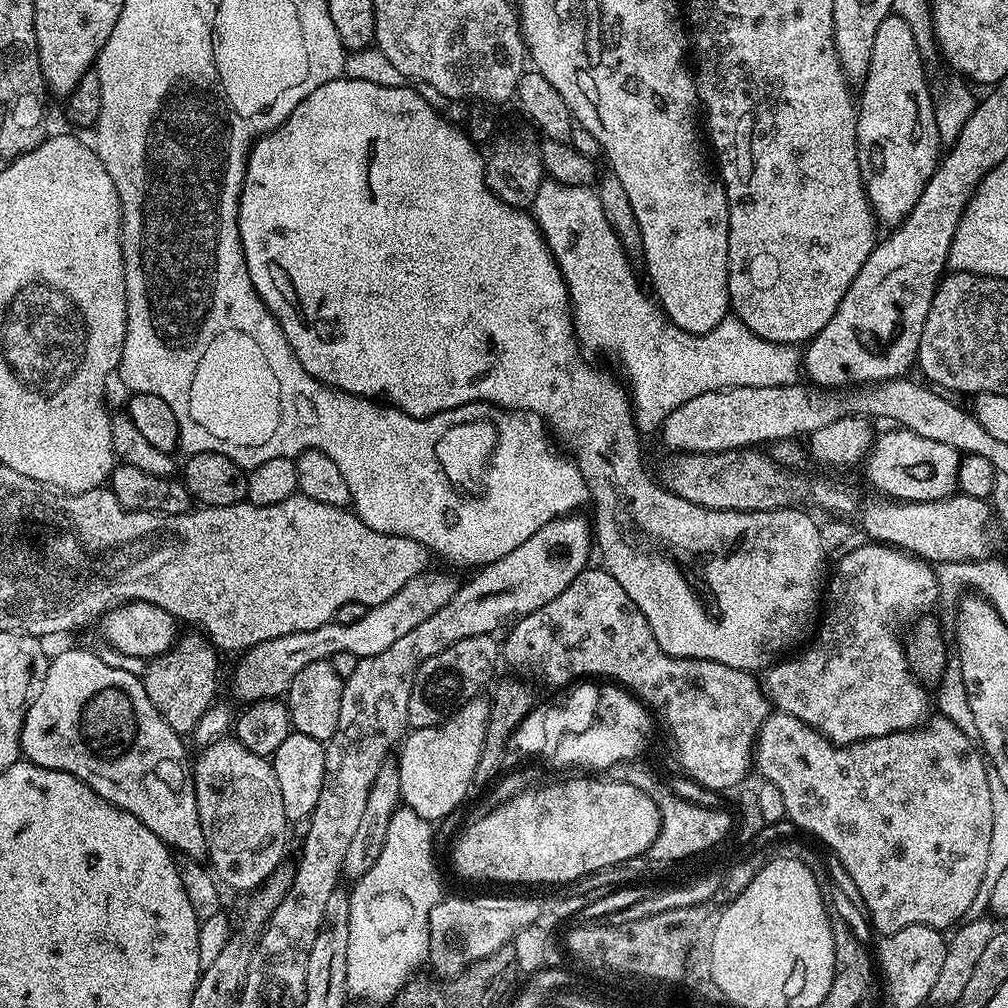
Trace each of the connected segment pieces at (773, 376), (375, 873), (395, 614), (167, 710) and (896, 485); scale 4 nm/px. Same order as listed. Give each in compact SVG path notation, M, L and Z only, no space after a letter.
M545 178L530 212L568 287L568 303L572 306L572 326L576 330L577 344L585 353L609 352L620 363L632 401L632 415L636 417L636 427L641 433L647 434L655 428L657 431L673 410L690 402L690 398L698 398L698 394L703 392L742 386L790 386L801 379L802 352L799 347L758 338L758 334L751 332L734 314L725 316L718 327L704 336L675 328L658 307L657 301L640 289L640 280L632 269L633 261L606 222L602 203L591 187L579 188Z
M399 806L393 812L393 816L386 826L386 838L382 845L382 852L379 854L377 861L374 862L370 870L366 870L362 876L355 881L348 892L348 901L350 902L350 932L348 941L346 942L346 986L348 987L348 996L354 998L357 996L360 1000L369 1000L372 1004L384 1004L395 1000L397 993L406 984L413 975L412 970L418 965L423 965L426 960L428 950L428 919L430 918L430 910L434 910L434 906L439 904L442 899L440 893L440 872L436 869L436 860L432 857L432 828L433 821L426 818L418 818L418 814L414 814L414 810Z
M429 570L421 576L410 578L410 582L406 582L406 586L394 594L394 598L371 605L364 616L358 618L358 622L323 624L318 626L318 630L302 630L298 634L286 634L282 638L270 638L268 642L256 644L239 657L241 660L232 676L232 692L243 702L280 698L287 693L298 670L306 670L310 662L329 661L335 653L351 653L358 657L382 654L382 650L387 650L393 642L398 642L398 638L414 630L414 626L426 622L430 614L438 614L438 610L442 610L442 606L454 598L457 587L458 580L454 577Z
M181 635L171 650L147 661L142 672L146 694L150 694L150 702L154 702L164 721L181 734L192 733L202 714L206 714L206 710L211 708L217 699L216 675L220 672L221 657L203 635L192 635L196 636Z
M899 426L891 430L893 432L880 432L875 437L867 459L862 464L869 482L880 491L877 493L896 502L907 502L944 500L957 491L962 456L954 450L954 446L933 442L931 438L922 438L922 434L914 434Z

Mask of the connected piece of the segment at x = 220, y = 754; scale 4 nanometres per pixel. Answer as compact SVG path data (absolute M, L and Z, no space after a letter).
M225 738L216 740L203 749L204 752L196 760L196 765L191 765L190 775L192 778L192 785L196 791L196 801L198 802L198 822L202 822L202 834L206 834L206 846L208 847L207 859L212 860L210 868L213 873L223 883L228 883L232 888L248 888L247 890L255 890L260 887L264 880L276 868L281 867L284 856L284 847L288 844L288 828L290 828L290 821L286 818L286 809L282 807L282 790L278 790L278 778L272 769L271 759L259 756L258 754L250 754L250 750L246 750L246 746L242 746L242 742L238 742L235 738Z

